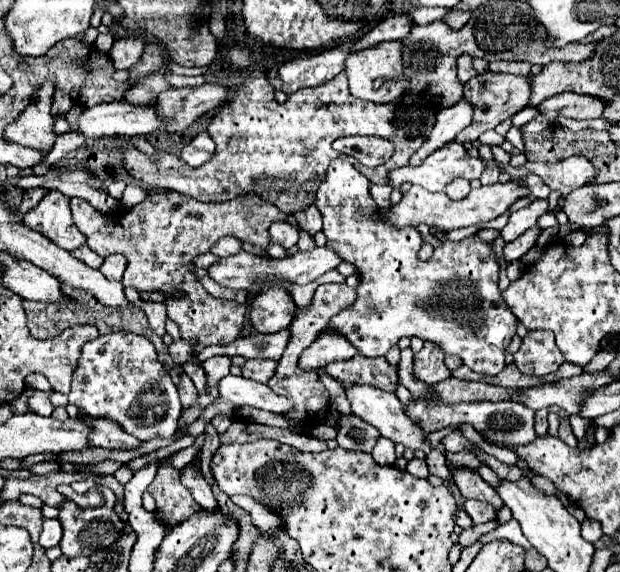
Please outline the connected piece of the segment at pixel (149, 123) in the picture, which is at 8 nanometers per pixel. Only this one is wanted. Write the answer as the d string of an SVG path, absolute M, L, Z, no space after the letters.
M124 100L86 108L78 118L78 134L84 138L144 136L156 132L158 126L162 122L156 118L152 106L134 106Z

